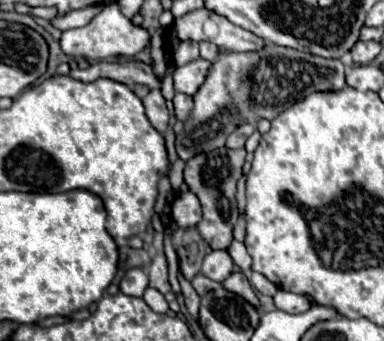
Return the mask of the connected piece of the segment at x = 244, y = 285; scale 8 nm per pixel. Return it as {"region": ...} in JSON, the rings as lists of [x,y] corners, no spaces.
{"region":[[[234,272],[228,280],[224,280],[224,288],[234,292],[234,294],[238,294],[238,296],[242,296],[248,304],[252,304],[260,312],[260,300],[258,300],[254,288],[250,286],[248,278],[242,272]]]}

